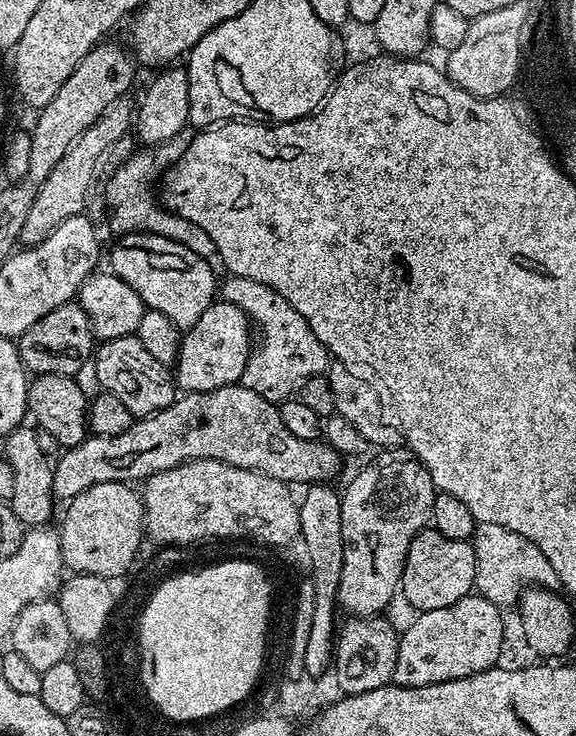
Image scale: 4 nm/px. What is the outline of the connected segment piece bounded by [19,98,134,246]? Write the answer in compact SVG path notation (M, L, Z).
M121 98L108 107L108 111L87 128L80 137L62 154L62 162L46 174L46 182L42 182L36 190L36 197L30 206L30 214L26 214L26 223L22 225L19 243L31 246L50 238L66 218L81 215L88 204L88 195L92 192L92 183L96 180L96 171L100 168L100 159L107 157L110 146L118 142L118 138L129 135L134 124L134 108L127 104L127 99Z

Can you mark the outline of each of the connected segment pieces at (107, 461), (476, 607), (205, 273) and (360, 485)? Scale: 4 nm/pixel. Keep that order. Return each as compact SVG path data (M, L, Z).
M238 383L218 390L177 395L173 404L153 416L139 417L130 430L122 434L89 435L78 446L61 451L52 464L52 495L57 501L67 502L95 484L115 480L142 482L162 470L191 460L226 462L292 486L335 481L342 463L340 453L323 439L294 438L294 434L286 430L280 409L273 401Z
M479 594L463 596L454 606L413 615L412 625L399 633L400 645L392 680L404 688L430 686L497 667L504 648L501 609Z
M130 232L119 237L120 241L112 248L112 253L107 253L110 271L138 298L142 298L145 309L152 309L158 314L166 314L170 322L179 324L181 329L187 330L206 314L206 310L217 299L218 276L203 261L198 254L194 254L179 242L170 238L160 237L150 232Z
M407 447L385 448L340 492L342 506L342 582L336 595L339 607L352 616L374 616L401 591L400 579L406 566L410 542L423 528L429 527L437 489L432 485L424 463Z

